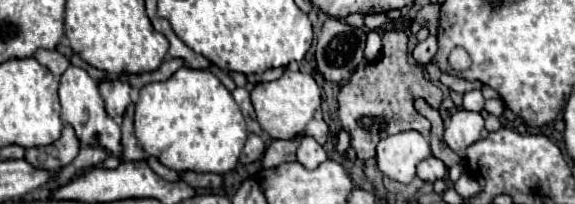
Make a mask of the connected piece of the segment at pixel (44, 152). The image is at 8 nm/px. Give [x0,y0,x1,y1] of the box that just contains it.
[25,125,81,171]

